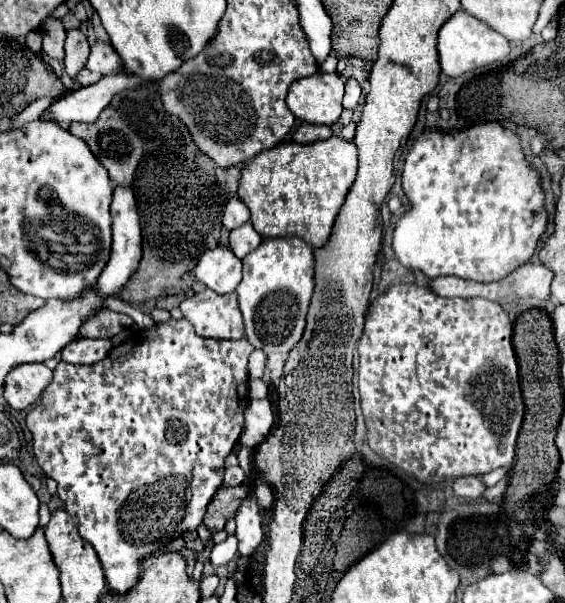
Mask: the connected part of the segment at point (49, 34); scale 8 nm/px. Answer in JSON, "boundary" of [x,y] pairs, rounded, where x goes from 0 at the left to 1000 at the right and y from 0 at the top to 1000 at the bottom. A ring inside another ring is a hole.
{"boundary":[[[87,28],[73,48],[76,55],[76,88],[94,98],[112,98],[112,68],[115,68],[115,45],[104,32]]]}

